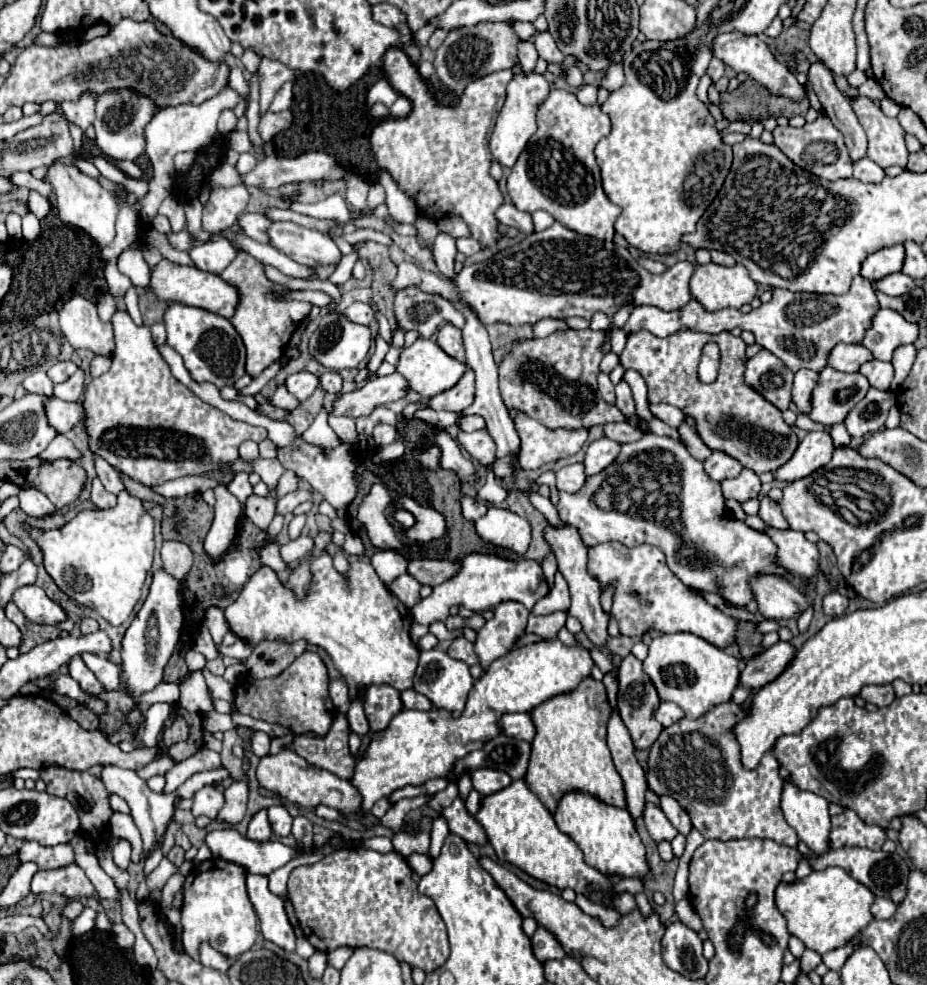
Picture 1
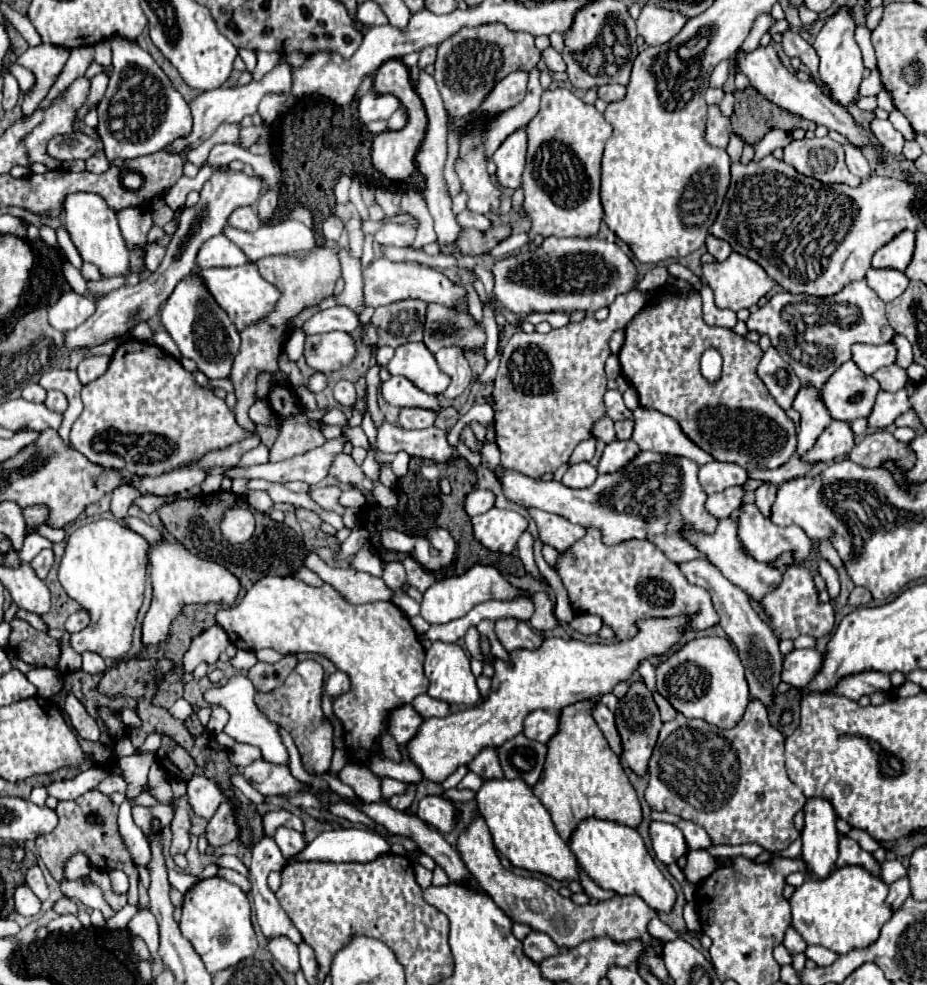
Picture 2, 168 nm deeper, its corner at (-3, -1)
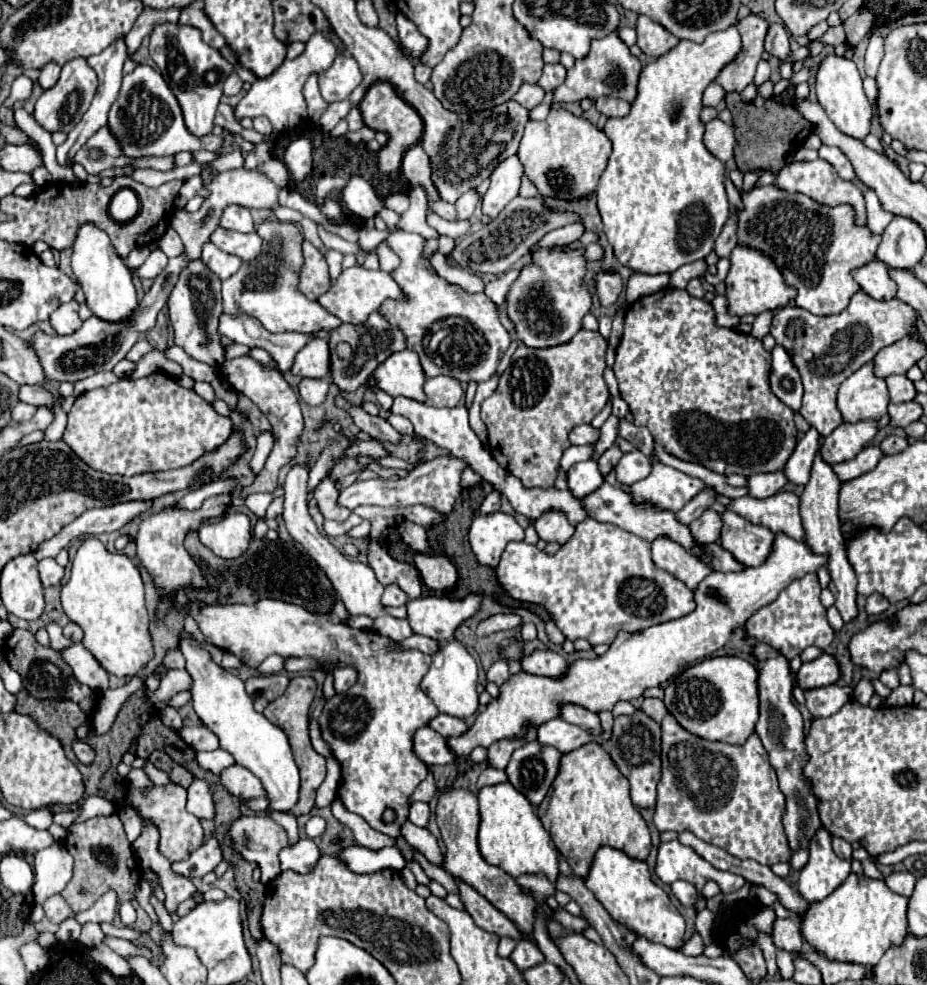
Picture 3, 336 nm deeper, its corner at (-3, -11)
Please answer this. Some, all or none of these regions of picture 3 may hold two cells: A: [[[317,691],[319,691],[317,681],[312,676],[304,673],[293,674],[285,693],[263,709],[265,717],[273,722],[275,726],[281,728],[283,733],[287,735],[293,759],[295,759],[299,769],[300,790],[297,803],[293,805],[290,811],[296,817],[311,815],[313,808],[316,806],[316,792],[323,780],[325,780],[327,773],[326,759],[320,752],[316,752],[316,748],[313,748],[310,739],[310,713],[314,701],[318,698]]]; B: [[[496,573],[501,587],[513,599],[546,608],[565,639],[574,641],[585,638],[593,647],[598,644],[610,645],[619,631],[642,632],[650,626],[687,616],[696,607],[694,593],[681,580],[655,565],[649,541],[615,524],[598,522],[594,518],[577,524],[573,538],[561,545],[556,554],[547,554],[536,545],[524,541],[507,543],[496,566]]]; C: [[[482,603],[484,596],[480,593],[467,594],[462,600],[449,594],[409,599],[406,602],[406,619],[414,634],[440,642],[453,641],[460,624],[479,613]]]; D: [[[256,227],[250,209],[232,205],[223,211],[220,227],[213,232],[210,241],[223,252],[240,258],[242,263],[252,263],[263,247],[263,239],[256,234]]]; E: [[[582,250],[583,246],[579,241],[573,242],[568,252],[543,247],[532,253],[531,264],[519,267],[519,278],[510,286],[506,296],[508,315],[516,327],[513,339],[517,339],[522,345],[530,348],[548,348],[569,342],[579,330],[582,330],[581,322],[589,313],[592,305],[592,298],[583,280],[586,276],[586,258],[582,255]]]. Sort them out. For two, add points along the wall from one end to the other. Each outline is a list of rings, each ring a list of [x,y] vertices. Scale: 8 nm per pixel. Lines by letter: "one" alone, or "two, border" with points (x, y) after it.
A: one
B: one
C: one
D: two, border (220, 227), (245, 233), (255, 231)
E: one

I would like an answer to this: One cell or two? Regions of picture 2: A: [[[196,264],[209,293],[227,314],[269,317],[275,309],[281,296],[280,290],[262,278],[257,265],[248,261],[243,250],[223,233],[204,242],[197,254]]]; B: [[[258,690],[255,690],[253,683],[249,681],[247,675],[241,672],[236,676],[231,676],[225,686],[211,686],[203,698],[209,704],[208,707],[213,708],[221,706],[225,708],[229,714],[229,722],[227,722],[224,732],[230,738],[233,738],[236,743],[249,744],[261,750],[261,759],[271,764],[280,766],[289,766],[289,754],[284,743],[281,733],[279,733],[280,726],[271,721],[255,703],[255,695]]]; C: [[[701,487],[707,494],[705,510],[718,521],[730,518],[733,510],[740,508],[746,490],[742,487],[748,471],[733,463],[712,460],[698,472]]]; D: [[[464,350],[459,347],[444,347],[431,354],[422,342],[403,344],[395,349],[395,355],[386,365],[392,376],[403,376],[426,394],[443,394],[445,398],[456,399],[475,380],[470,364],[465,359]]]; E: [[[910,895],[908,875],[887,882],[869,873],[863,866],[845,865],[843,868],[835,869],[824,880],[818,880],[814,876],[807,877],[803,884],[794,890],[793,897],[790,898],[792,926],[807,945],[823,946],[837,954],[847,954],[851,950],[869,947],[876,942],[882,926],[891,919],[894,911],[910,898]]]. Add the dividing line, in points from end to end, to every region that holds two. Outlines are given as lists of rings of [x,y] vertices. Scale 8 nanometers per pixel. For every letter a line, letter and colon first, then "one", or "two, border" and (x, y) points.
A: two, border (248, 261), (235, 266), (198, 269)
B: one
C: two, border (741, 486), (733, 485), (711, 493), (707, 497)
D: two, border (434, 355), (437, 366), (450, 379), (442, 393)
E: two, border (889, 882), (885, 902), (894, 910)

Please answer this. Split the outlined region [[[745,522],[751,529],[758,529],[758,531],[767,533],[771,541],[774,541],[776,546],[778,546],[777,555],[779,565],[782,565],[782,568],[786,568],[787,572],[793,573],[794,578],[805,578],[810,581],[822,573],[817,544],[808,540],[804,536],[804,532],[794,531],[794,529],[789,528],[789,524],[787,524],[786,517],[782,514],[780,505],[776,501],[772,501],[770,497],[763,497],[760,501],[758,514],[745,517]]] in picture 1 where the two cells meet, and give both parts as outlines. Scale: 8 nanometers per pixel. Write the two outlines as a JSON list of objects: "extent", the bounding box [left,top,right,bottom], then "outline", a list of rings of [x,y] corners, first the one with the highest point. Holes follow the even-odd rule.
[{"extent":[758,497,789,530],"outline":[[[763,497],[760,501],[758,514],[766,526],[771,529],[785,530],[789,528],[786,517],[782,514],[782,509],[776,501],[772,501],[770,497]]]},{"extent":[745,515,820,580],"outline":[[[759,515],[745,517],[745,522],[751,529],[758,529],[767,533],[767,536],[778,546],[779,565],[793,573],[794,578],[811,580],[820,575],[820,555],[815,542],[804,536],[804,532],[794,531],[792,528],[785,530],[771,529],[766,526]]]}]

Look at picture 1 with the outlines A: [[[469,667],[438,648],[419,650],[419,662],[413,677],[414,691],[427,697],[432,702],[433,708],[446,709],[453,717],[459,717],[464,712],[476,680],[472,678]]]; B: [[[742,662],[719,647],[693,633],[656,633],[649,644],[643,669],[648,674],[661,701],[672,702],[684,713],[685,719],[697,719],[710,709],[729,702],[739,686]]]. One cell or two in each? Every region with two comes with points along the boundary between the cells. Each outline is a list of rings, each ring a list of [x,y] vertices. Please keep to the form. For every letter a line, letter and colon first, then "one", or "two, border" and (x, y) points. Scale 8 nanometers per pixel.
A: one
B: one

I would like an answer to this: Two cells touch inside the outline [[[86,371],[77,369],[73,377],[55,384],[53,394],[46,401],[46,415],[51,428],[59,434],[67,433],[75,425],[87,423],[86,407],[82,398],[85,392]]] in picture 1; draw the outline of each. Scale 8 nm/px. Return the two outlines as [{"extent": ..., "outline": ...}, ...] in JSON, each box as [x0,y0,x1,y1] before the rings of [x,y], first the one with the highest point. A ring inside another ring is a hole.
[{"extent":[53,369,86,401],"outline":[[[77,369],[73,377],[70,377],[62,383],[55,384],[53,389],[53,397],[63,399],[63,401],[76,401],[82,400],[83,393],[85,392],[84,380],[86,379],[86,371]]]},{"extent":[46,395,87,434],"outline":[[[51,395],[46,401],[46,415],[51,428],[59,434],[67,433],[75,425],[85,426],[87,423],[86,407],[82,400],[68,402]]]}]

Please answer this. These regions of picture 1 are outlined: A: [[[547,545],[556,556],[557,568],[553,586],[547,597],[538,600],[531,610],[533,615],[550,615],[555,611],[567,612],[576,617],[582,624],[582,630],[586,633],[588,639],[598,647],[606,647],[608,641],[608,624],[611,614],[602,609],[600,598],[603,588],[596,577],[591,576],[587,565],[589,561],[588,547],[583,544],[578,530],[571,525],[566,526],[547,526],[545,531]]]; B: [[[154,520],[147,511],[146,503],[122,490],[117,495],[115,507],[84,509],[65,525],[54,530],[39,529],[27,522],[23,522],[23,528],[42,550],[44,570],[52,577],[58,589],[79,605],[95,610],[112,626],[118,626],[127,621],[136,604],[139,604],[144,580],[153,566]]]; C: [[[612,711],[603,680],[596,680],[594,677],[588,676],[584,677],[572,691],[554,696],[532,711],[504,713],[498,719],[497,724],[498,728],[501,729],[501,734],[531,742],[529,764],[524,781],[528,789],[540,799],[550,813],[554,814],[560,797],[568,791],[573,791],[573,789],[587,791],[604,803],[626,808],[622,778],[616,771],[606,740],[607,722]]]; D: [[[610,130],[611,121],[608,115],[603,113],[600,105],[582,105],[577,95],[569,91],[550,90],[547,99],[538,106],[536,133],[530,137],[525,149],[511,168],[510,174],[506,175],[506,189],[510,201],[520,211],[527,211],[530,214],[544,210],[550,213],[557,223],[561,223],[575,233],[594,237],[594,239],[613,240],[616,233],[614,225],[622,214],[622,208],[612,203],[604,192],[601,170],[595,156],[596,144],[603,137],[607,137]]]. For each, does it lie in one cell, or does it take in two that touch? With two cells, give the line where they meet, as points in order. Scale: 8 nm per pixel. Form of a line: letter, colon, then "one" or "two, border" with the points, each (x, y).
A: two, border (556, 571), (567, 582), (570, 598), (567, 611)
B: one
C: two, border (529, 712), (529, 717), (535, 729), (532, 741)
D: one

